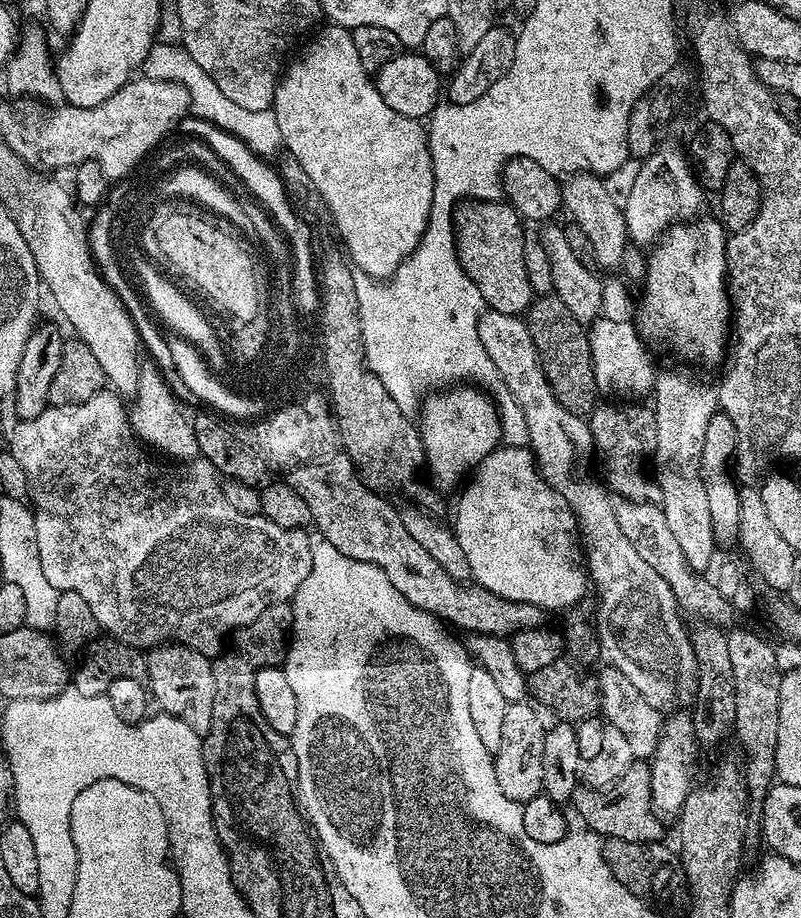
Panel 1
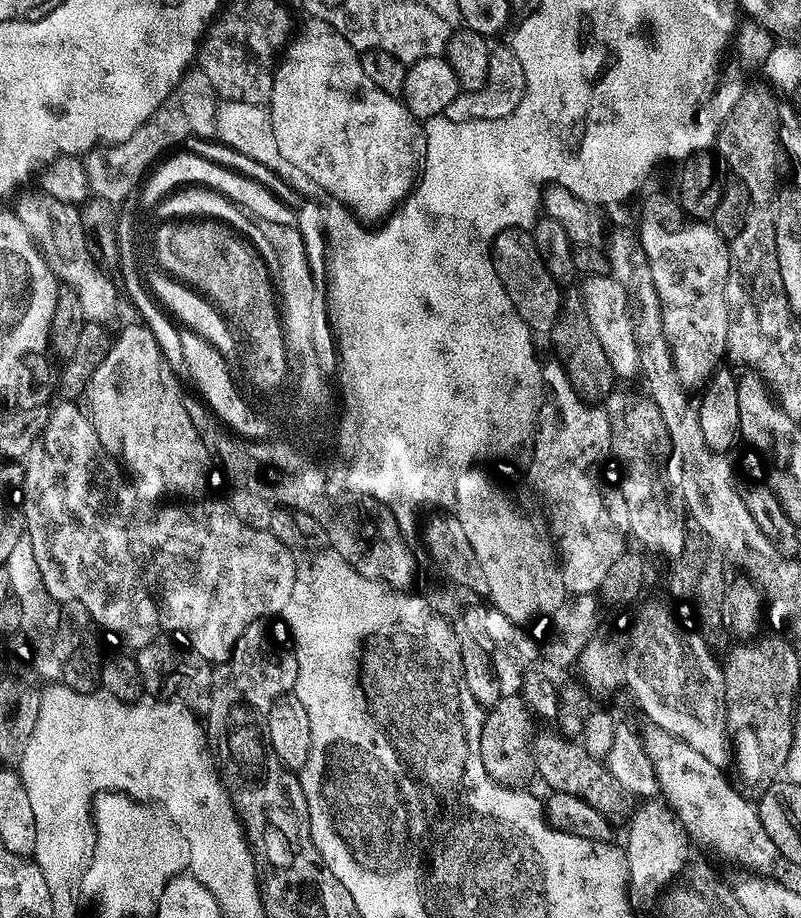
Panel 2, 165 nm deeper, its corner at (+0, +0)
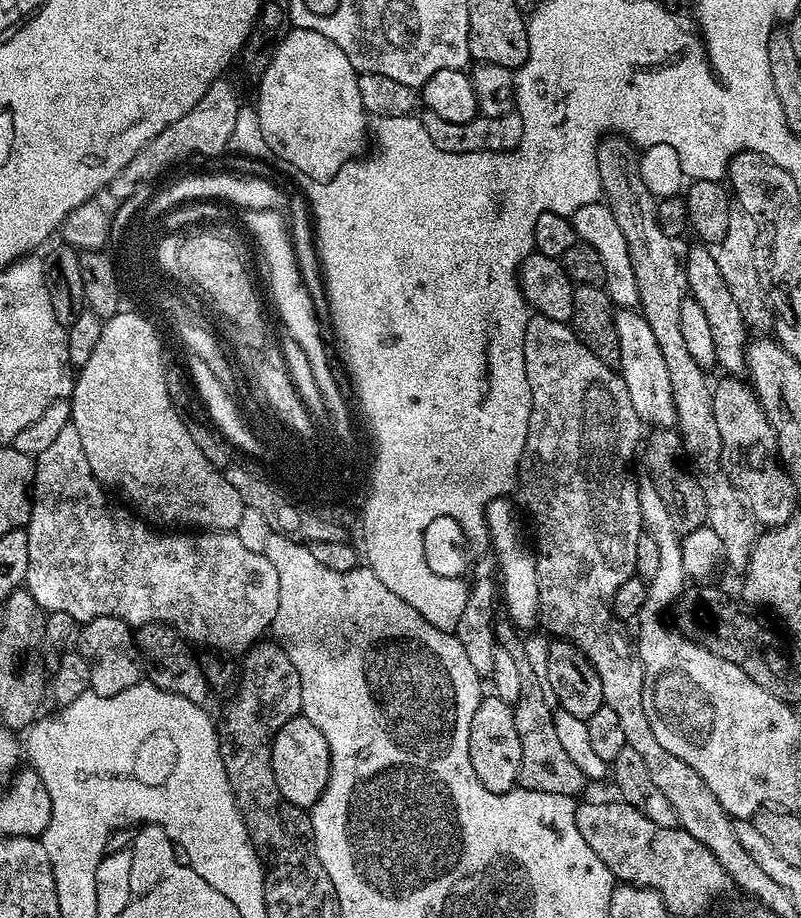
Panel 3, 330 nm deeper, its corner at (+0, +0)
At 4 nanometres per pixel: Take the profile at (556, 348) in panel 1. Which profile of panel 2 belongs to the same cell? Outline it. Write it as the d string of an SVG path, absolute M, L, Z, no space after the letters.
M569 287L561 295L560 313L552 327L550 339L552 348L556 351L555 359L563 364L568 380L585 400L598 402L613 391L612 383L617 383L618 377L610 366L610 358L606 358L606 350L602 350L602 342L598 342L594 329L590 326L590 318L586 315L586 302L579 287Z

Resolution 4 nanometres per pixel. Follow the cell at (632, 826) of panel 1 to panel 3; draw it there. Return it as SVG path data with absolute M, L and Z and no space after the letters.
M535 663L528 667L528 672L523 672L521 675L521 693L518 694L516 702L512 704L512 713L514 714L514 726L518 730L518 738L522 742L519 787L529 788L532 791L529 793L532 794L545 792L573 798L579 797L579 792L586 787L586 781L582 770L574 766L570 754L562 750L562 741L558 739L552 721L554 708Z

